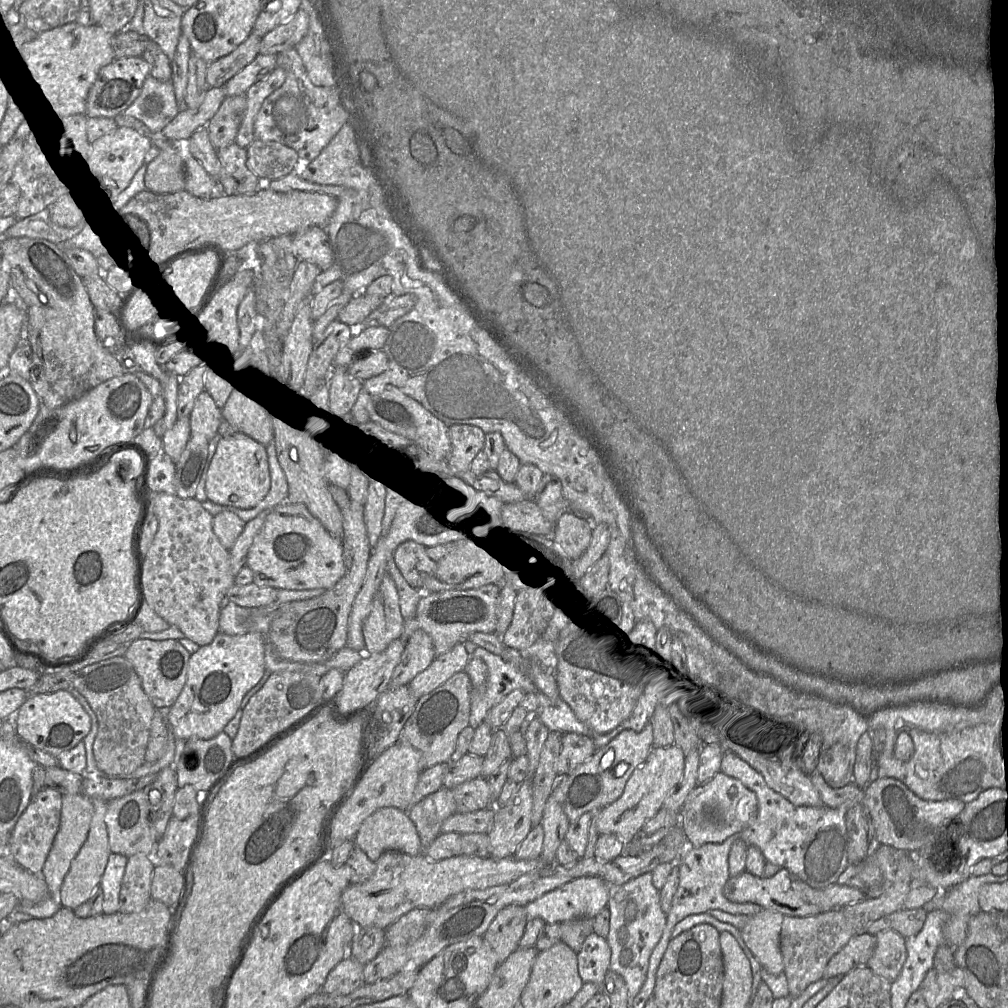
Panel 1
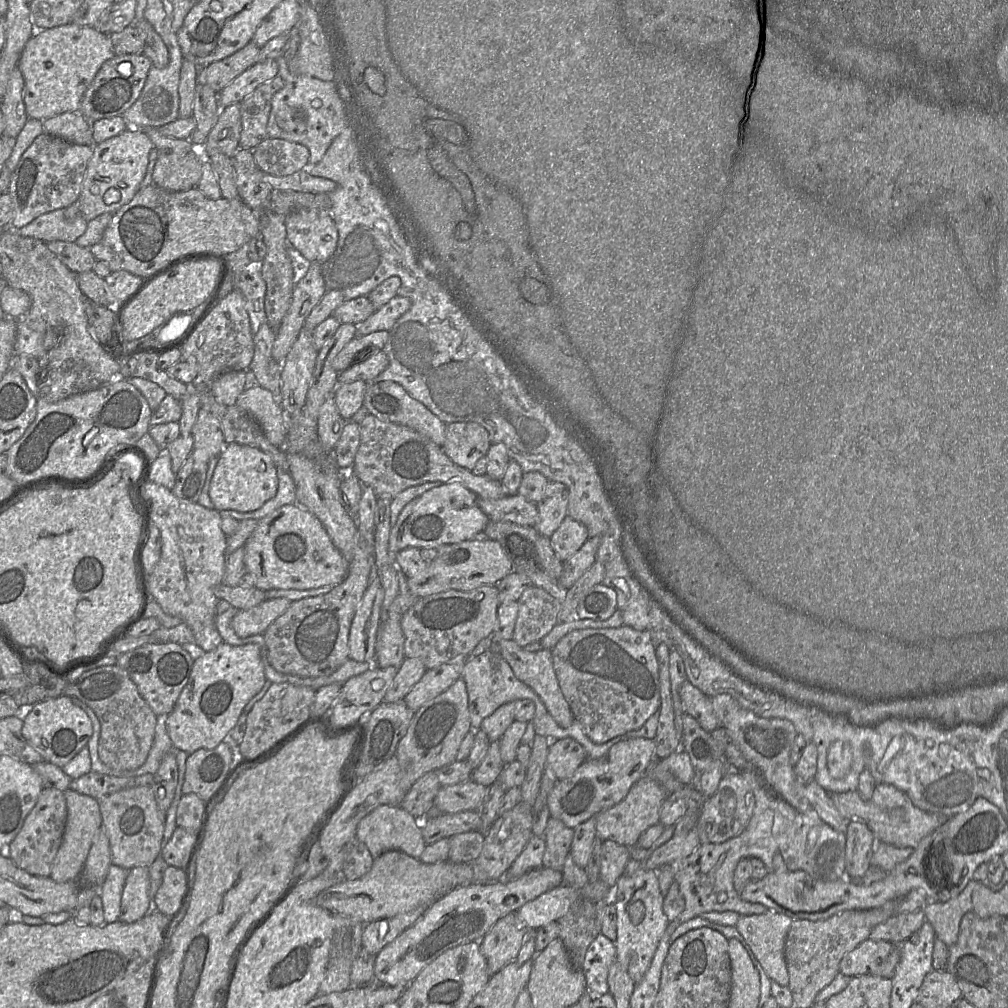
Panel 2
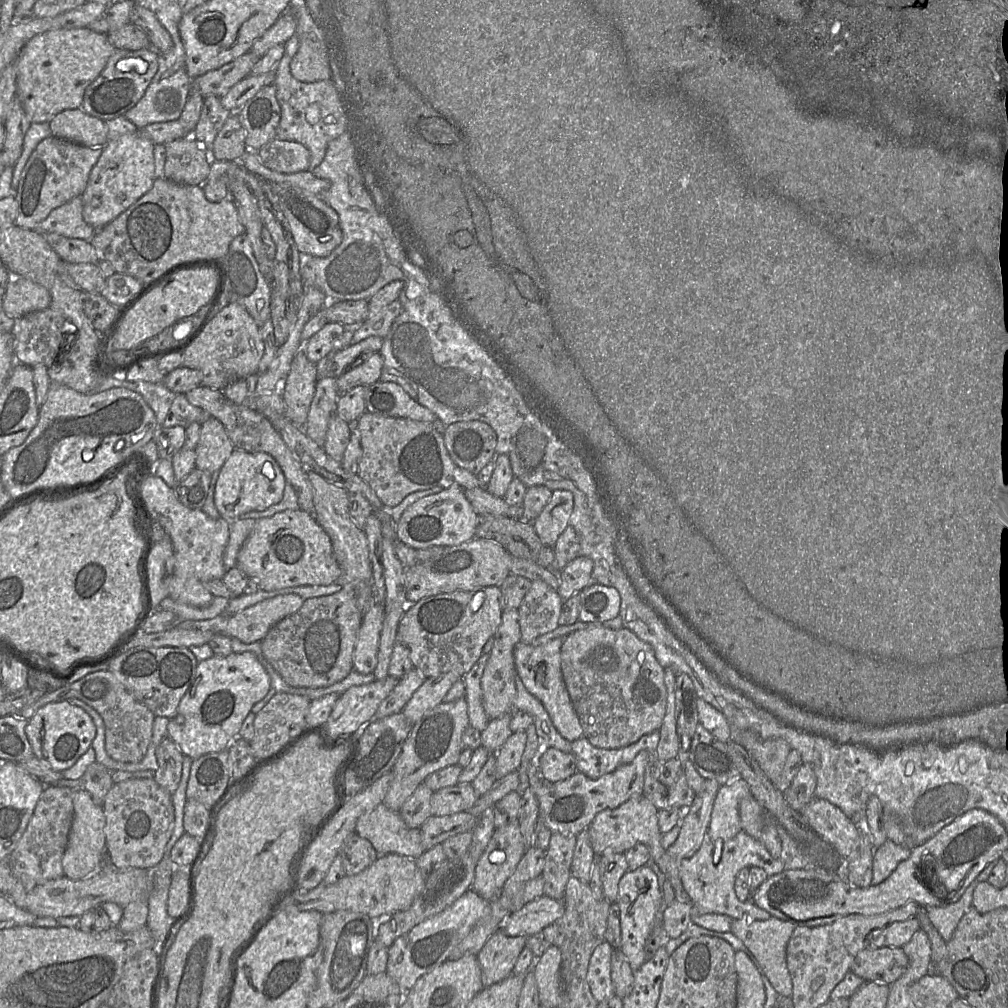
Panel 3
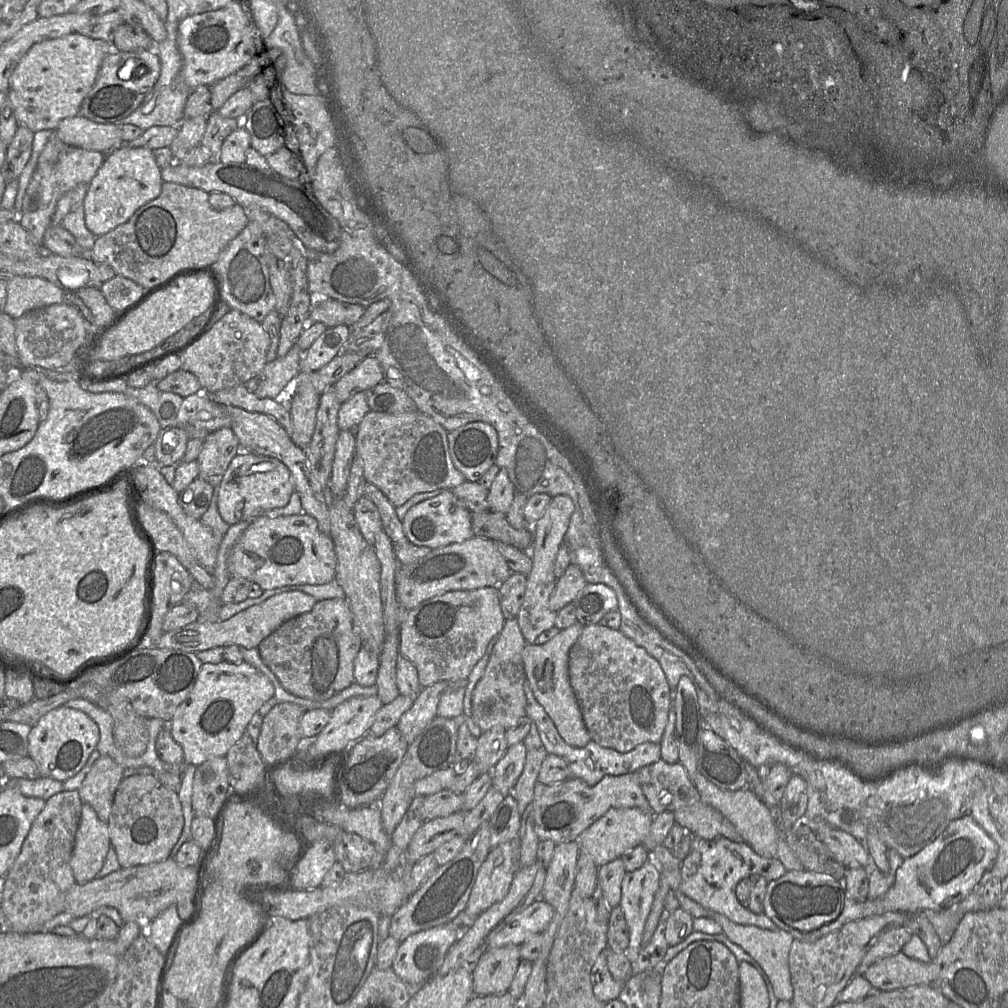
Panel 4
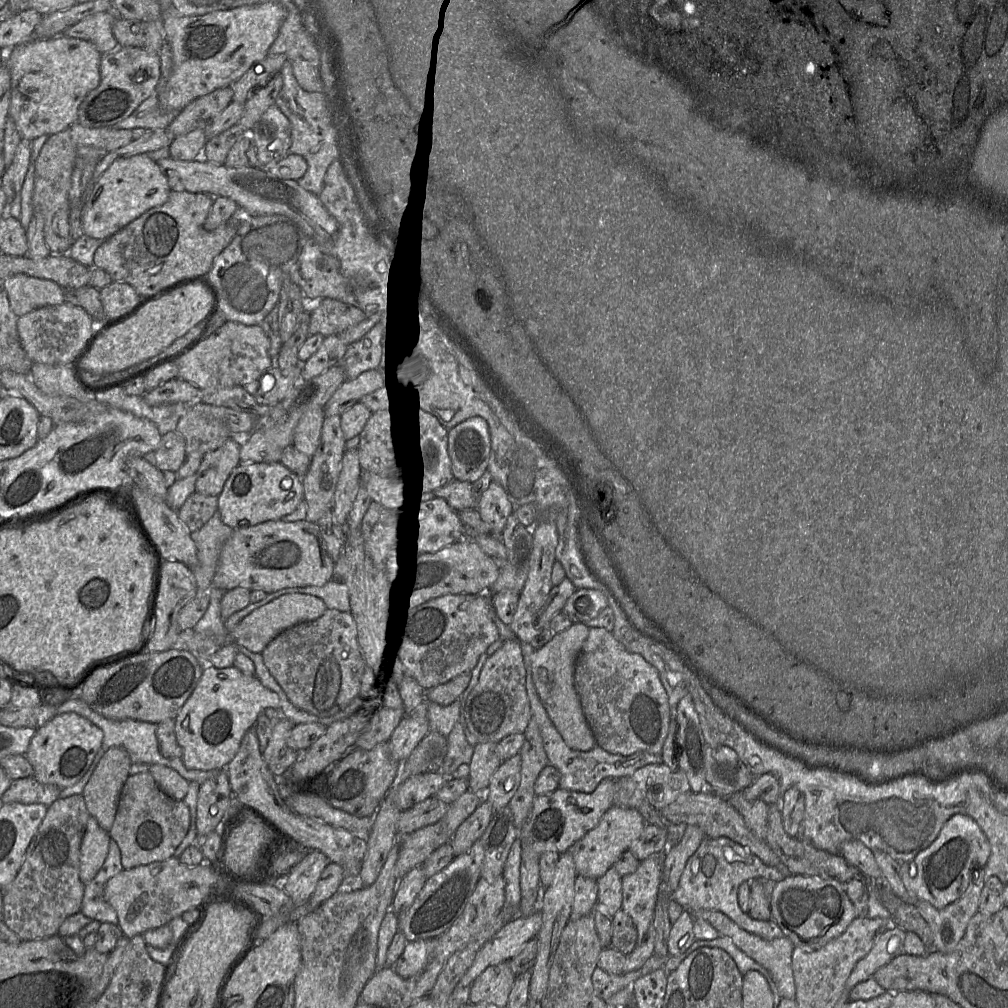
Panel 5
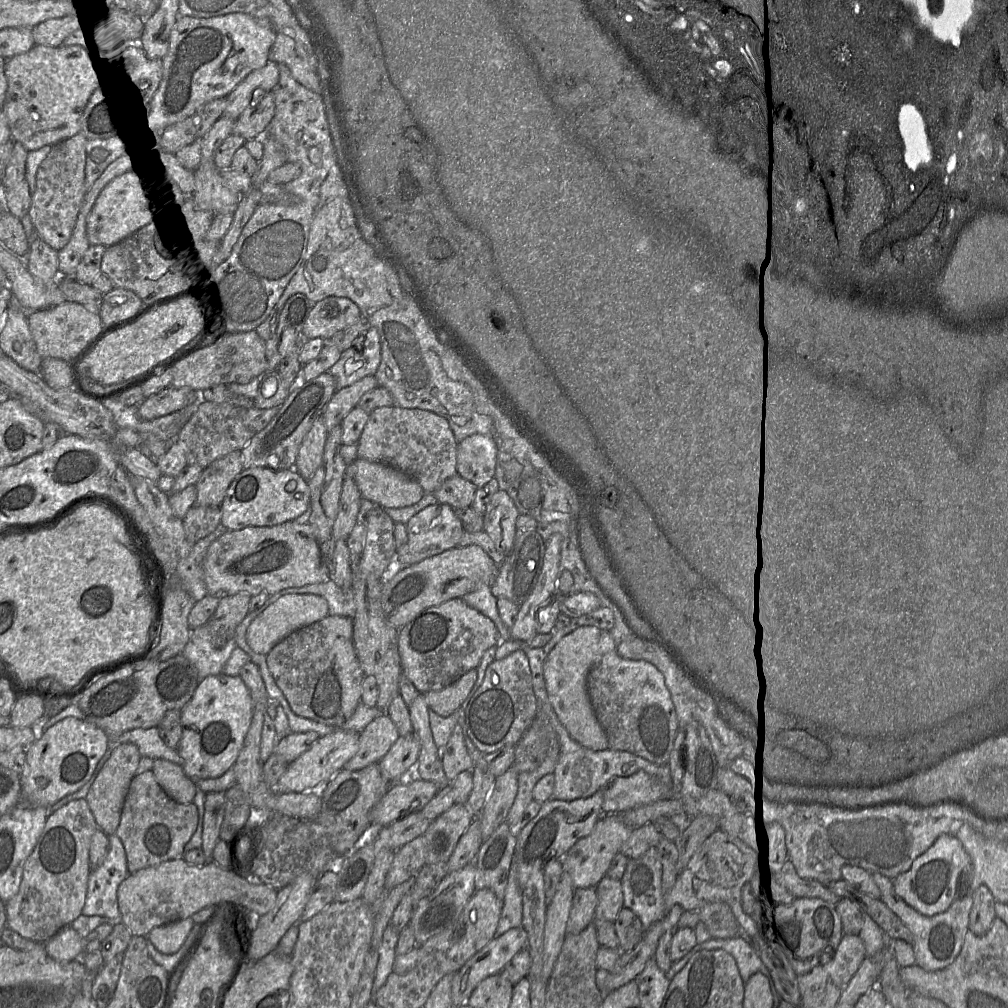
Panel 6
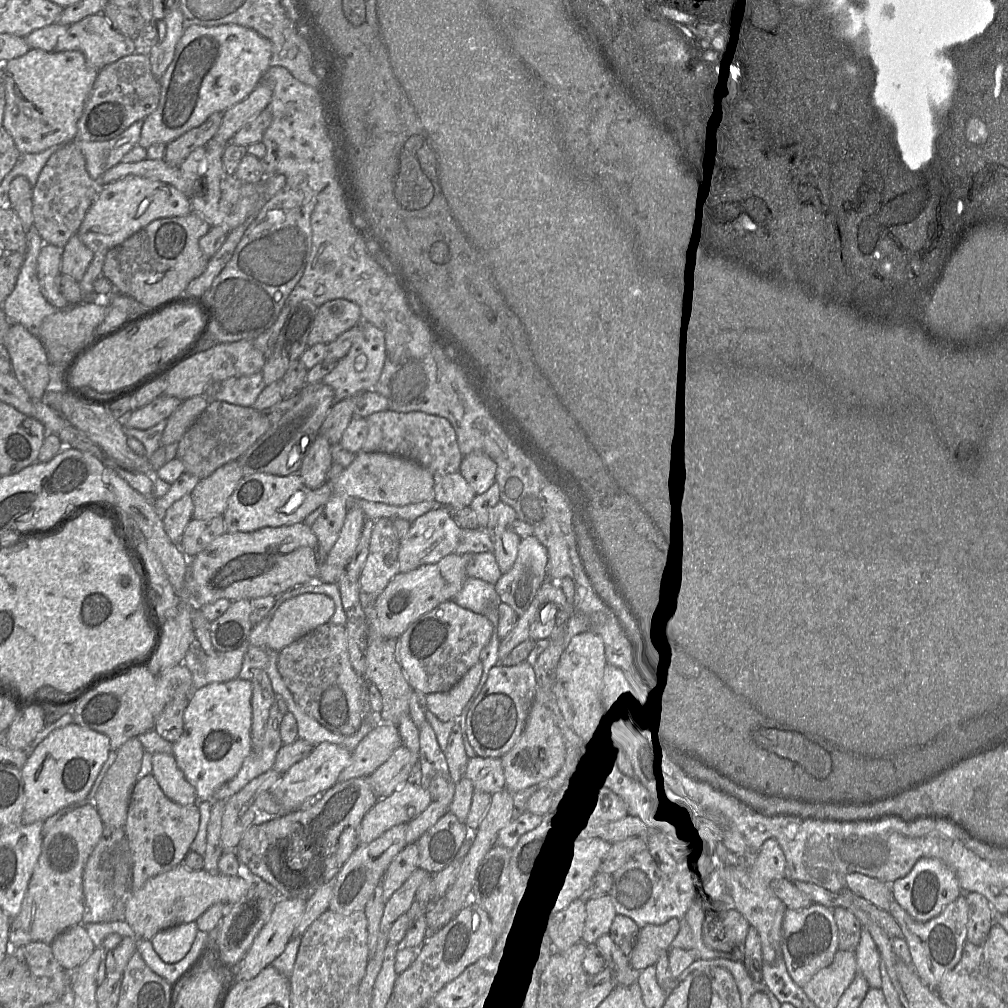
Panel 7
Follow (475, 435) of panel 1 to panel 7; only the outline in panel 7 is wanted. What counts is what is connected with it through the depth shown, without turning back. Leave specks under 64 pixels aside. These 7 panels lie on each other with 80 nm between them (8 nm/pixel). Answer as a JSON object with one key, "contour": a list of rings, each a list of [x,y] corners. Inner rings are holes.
{"contour":[[[473,451],[463,456],[459,472],[477,495],[486,492],[496,482],[497,464],[487,454]]]}

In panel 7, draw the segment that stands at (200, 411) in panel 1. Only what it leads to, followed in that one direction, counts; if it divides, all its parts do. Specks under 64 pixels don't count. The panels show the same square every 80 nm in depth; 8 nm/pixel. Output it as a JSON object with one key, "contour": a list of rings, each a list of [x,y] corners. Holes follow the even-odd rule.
{"contour":[[[237,460],[219,467],[209,477],[200,479],[191,493],[193,518],[208,520],[223,516],[229,497],[243,477]]]}

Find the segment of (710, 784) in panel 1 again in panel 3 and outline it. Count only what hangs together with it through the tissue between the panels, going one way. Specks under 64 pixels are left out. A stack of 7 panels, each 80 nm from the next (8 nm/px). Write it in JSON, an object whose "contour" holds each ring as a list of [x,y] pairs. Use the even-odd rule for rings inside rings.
{"contour":[[[739,778],[719,786],[713,803],[707,837],[711,840],[726,841],[741,830],[738,805],[748,794],[748,785]]]}

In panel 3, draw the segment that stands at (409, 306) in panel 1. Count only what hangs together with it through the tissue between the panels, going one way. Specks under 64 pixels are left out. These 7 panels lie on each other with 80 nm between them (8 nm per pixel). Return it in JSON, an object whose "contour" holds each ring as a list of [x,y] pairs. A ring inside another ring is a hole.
{"contour":[[[396,299],[376,316],[367,318],[357,327],[354,327],[350,344],[356,344],[371,336],[378,336],[384,339],[388,335],[394,320],[401,312],[402,304],[399,299]]]}

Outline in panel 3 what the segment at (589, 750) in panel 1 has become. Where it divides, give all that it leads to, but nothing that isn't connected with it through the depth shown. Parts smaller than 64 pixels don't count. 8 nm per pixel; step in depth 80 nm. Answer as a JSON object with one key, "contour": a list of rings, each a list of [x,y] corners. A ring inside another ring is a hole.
{"contour":[[[544,747],[539,754],[539,768],[545,778],[559,782],[576,772],[576,759],[571,753]]]}

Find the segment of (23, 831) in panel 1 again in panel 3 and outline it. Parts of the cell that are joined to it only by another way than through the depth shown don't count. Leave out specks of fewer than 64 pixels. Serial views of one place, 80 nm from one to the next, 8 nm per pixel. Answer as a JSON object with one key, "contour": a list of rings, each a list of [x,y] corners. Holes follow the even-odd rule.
{"contour":[[[45,786],[23,835],[7,859],[26,890],[64,876],[62,858],[74,815],[72,794],[73,789],[68,787]]]}

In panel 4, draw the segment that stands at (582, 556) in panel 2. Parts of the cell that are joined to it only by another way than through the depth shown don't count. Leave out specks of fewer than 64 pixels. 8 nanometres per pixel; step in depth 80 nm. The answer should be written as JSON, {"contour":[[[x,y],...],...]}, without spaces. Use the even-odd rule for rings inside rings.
{"contour":[[[570,564],[564,574],[556,579],[554,591],[549,599],[550,609],[558,613],[563,607],[572,603],[587,584],[580,568]]]}

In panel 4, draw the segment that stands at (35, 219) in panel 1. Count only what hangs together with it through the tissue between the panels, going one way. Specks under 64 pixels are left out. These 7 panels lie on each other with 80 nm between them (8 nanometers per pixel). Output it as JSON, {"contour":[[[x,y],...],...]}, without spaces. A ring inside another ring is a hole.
{"contour":[[[82,183],[64,194],[57,203],[51,224],[68,230],[77,240],[81,255],[89,256],[96,236],[85,225],[84,199],[88,186],[89,184]]]}

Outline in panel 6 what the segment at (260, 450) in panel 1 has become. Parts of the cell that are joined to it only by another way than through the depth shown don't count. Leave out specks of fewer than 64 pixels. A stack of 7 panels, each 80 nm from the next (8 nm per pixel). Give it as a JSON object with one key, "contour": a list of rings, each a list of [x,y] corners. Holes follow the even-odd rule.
{"contour":[[[243,469],[230,484],[220,508],[221,524],[228,531],[276,526],[294,521],[310,508],[310,489],[295,469]]]}

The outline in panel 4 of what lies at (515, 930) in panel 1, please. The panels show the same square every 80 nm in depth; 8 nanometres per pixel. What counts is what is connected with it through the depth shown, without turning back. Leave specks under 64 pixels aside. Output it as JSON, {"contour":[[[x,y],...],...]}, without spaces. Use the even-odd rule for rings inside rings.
{"contour":[[[520,945],[485,949],[472,971],[474,995],[500,995],[509,992],[520,963]]]}

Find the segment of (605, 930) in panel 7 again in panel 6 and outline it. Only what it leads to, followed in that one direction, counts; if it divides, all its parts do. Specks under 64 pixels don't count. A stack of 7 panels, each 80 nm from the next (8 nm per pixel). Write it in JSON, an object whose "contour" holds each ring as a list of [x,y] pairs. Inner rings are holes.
{"contour":[[[604,876],[596,887],[598,903],[594,924],[598,921],[614,922],[623,907],[621,880]]]}

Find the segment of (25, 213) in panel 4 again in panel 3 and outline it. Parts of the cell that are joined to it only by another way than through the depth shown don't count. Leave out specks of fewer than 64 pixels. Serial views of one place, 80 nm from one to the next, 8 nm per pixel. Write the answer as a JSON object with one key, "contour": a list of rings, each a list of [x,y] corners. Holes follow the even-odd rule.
{"contour":[[[53,135],[43,139],[31,153],[19,179],[15,198],[18,214],[15,225],[35,230],[52,210],[67,203],[86,189],[89,175],[102,153],[102,147],[87,147]]]}

